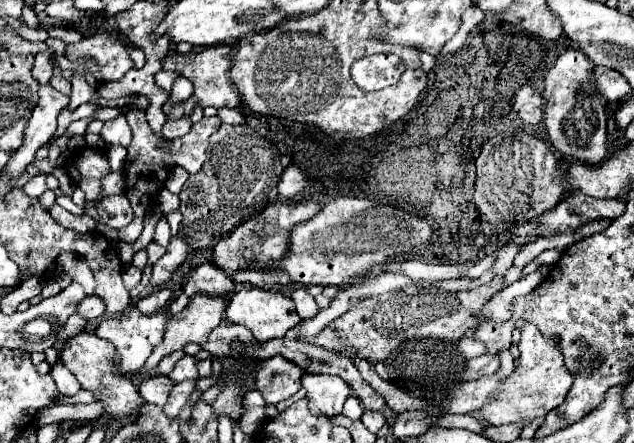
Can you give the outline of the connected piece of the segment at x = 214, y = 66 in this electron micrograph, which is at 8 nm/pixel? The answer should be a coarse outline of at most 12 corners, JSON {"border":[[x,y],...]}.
{"border":[[230,47],[170,53],[164,69],[194,83],[182,103],[164,103],[169,119],[202,107],[236,107],[230,85]]}

